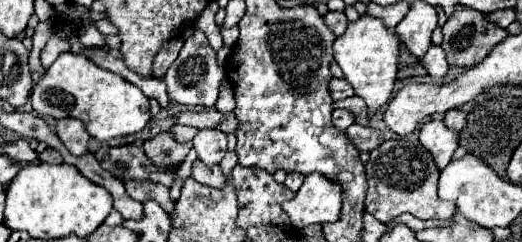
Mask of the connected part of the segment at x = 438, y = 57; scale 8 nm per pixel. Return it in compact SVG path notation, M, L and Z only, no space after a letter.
M432 45L428 49L428 53L422 57L422 65L426 67L426 71L432 77L444 77L448 73L448 63L446 63L446 55L442 51L442 47Z

